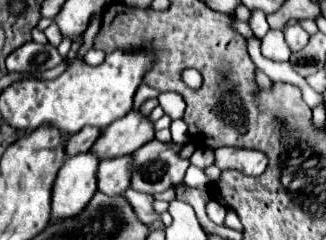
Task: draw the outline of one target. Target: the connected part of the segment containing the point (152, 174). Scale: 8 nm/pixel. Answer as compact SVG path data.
M151 140L143 148L135 150L133 166L133 188L145 194L159 194L169 186L183 182L185 170L189 168L189 158L179 156L181 144Z

